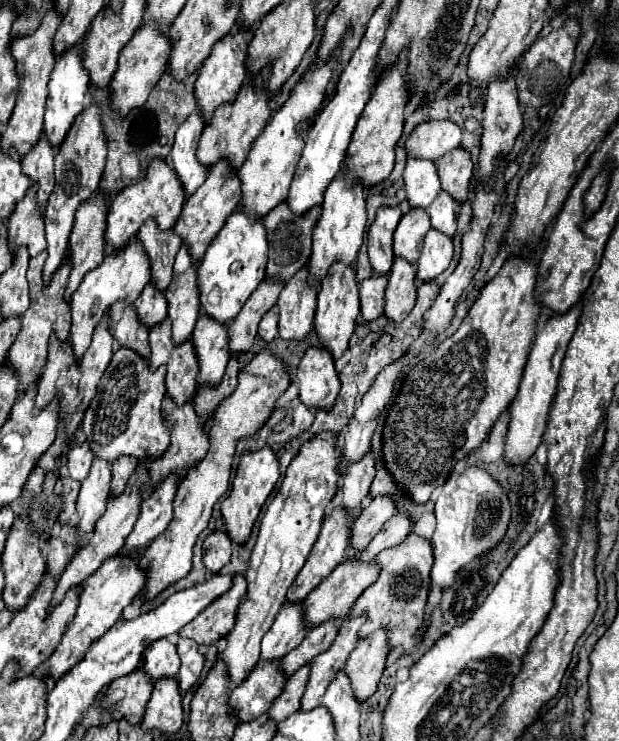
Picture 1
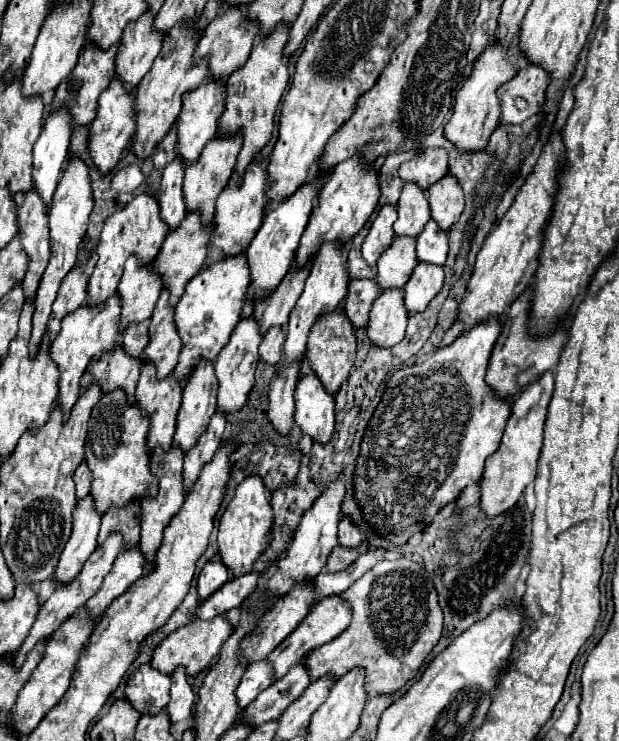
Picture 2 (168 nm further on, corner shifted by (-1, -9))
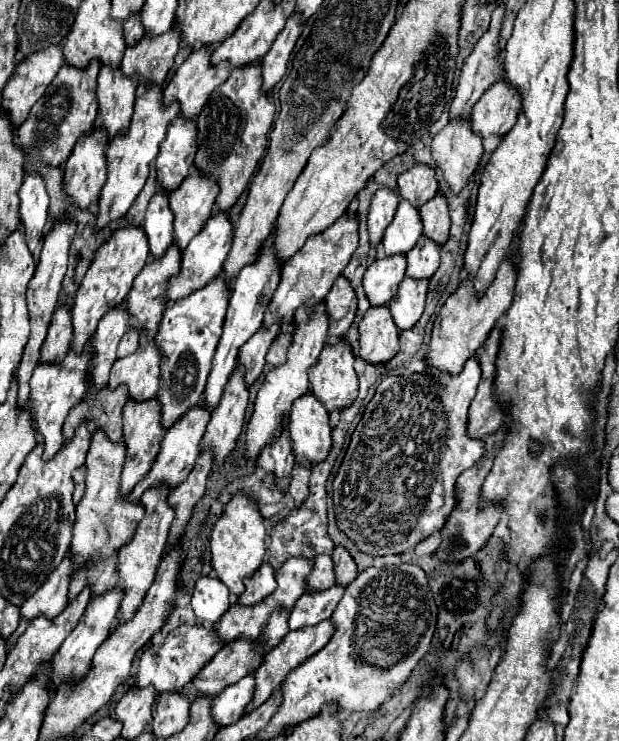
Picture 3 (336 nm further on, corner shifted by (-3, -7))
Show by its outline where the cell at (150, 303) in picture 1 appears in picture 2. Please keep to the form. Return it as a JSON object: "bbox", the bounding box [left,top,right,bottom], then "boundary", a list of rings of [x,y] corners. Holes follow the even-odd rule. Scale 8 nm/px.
{"bbox":[123,321,149,357],"boundary":[[[149,321],[135,323],[135,325],[127,327],[125,345],[123,345],[125,355],[131,355],[131,357],[141,355],[141,351],[145,349],[147,343],[149,343]]]}

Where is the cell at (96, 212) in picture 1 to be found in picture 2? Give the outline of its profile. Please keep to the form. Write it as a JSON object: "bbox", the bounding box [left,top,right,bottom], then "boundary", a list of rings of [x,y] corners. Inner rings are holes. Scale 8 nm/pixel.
{"bbox":[47,269,87,341],"boundary":[[[73,269],[61,283],[59,295],[53,303],[53,313],[49,317],[47,329],[49,329],[49,339],[53,341],[55,335],[61,329],[61,321],[65,315],[71,311],[77,311],[81,305],[87,301],[87,277],[83,275],[81,269]]]}

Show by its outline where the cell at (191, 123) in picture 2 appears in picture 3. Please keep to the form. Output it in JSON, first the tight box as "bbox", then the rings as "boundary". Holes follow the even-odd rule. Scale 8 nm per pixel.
{"bbox":[157,117,199,191],"boundary":[[[175,117],[169,125],[157,157],[157,181],[163,185],[163,189],[173,191],[187,177],[197,155],[197,135],[199,131],[195,117]]]}

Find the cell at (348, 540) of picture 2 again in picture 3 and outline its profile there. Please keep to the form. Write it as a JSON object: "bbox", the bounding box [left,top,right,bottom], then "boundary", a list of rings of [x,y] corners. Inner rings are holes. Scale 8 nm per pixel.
{"bbox":[333,545,357,581],"boundary":[[[335,545],[333,559],[337,563],[337,581],[353,581],[357,577],[357,563],[343,545]]]}

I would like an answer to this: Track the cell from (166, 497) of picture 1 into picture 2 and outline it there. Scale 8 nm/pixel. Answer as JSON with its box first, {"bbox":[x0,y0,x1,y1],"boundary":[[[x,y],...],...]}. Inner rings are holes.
{"bbox":[87,545,145,621],"boundary":[[[139,545],[123,551],[115,563],[113,569],[107,573],[107,577],[103,579],[101,589],[87,601],[87,613],[89,617],[95,621],[99,619],[99,615],[105,613],[105,609],[119,597],[123,595],[123,591],[127,591],[127,587],[131,583],[135,583],[135,579],[139,579],[145,571],[145,557],[139,551]]]}

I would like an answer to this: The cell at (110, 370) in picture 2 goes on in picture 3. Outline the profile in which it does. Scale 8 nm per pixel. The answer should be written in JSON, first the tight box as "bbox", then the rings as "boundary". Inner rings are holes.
{"bbox":[65,385,129,441],"boundary":[[[107,385],[97,389],[89,387],[83,401],[79,401],[69,417],[65,419],[65,441],[73,437],[75,429],[81,421],[93,421],[93,425],[103,427],[111,441],[121,441],[123,437],[123,405],[129,399],[129,391],[125,385],[117,389],[109,389]]]}

